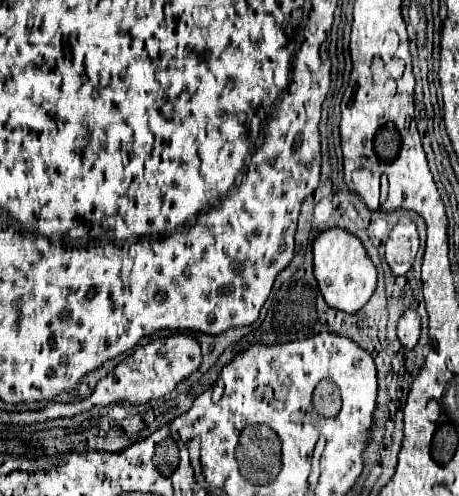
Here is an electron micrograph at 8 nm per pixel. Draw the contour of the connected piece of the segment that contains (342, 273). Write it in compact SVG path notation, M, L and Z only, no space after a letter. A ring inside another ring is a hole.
M340 227L326 229L314 239L314 275L326 303L346 313L360 311L376 291L378 283L378 271L368 257L362 241Z

